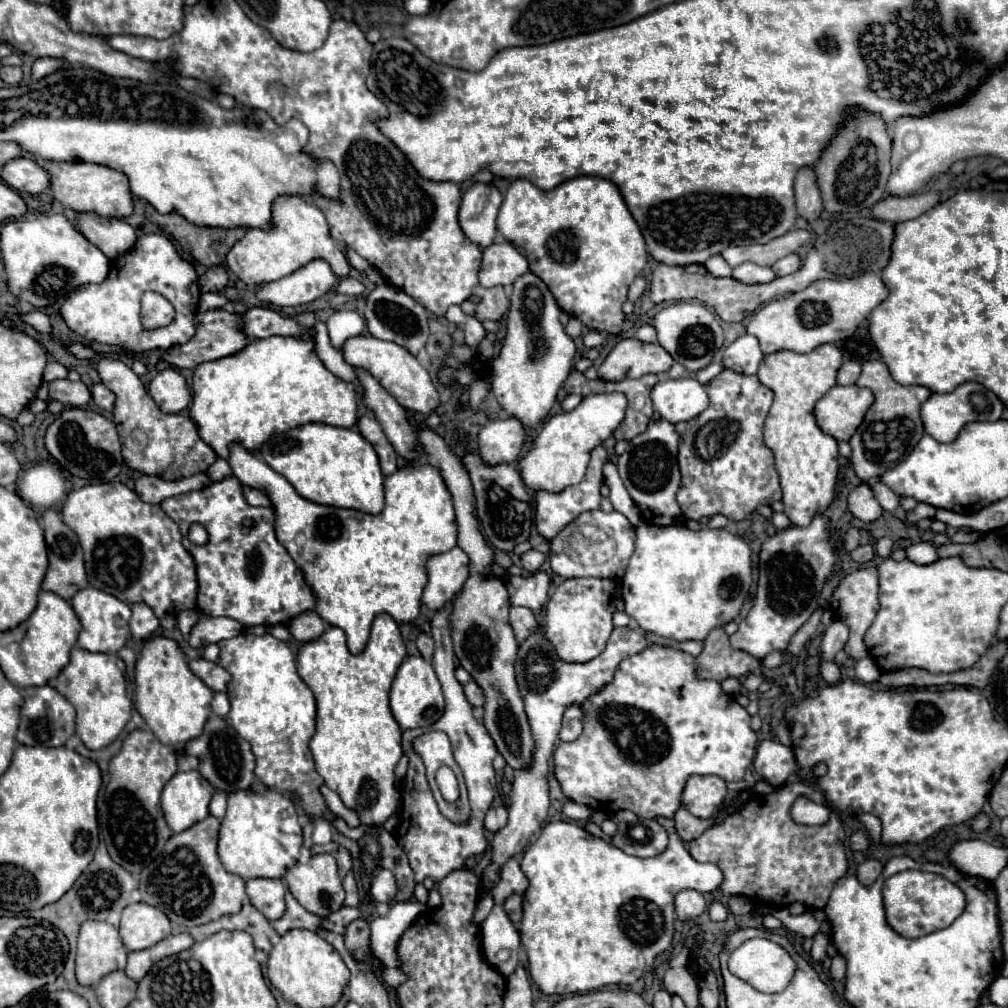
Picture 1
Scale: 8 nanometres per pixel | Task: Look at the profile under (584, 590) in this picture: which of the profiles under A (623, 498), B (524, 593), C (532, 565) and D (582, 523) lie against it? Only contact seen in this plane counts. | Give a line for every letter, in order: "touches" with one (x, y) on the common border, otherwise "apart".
A: apart
B: touches (547, 600)
C: apart
D: touches (588, 577)

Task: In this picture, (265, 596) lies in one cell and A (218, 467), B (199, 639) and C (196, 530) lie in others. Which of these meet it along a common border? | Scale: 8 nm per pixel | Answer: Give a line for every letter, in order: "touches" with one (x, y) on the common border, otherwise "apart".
A: touches (221, 478)
B: touches (222, 616)
C: touches (204, 528)

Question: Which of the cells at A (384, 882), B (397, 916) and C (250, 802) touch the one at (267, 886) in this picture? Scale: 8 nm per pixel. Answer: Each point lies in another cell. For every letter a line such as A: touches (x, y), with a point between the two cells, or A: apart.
A: apart
B: apart
C: touches (264, 877)

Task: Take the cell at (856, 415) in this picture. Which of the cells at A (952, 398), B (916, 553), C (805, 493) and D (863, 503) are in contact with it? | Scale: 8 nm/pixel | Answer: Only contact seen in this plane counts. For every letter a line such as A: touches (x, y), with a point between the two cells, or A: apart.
A: apart
B: apart
C: touches (814, 415)
D: apart

